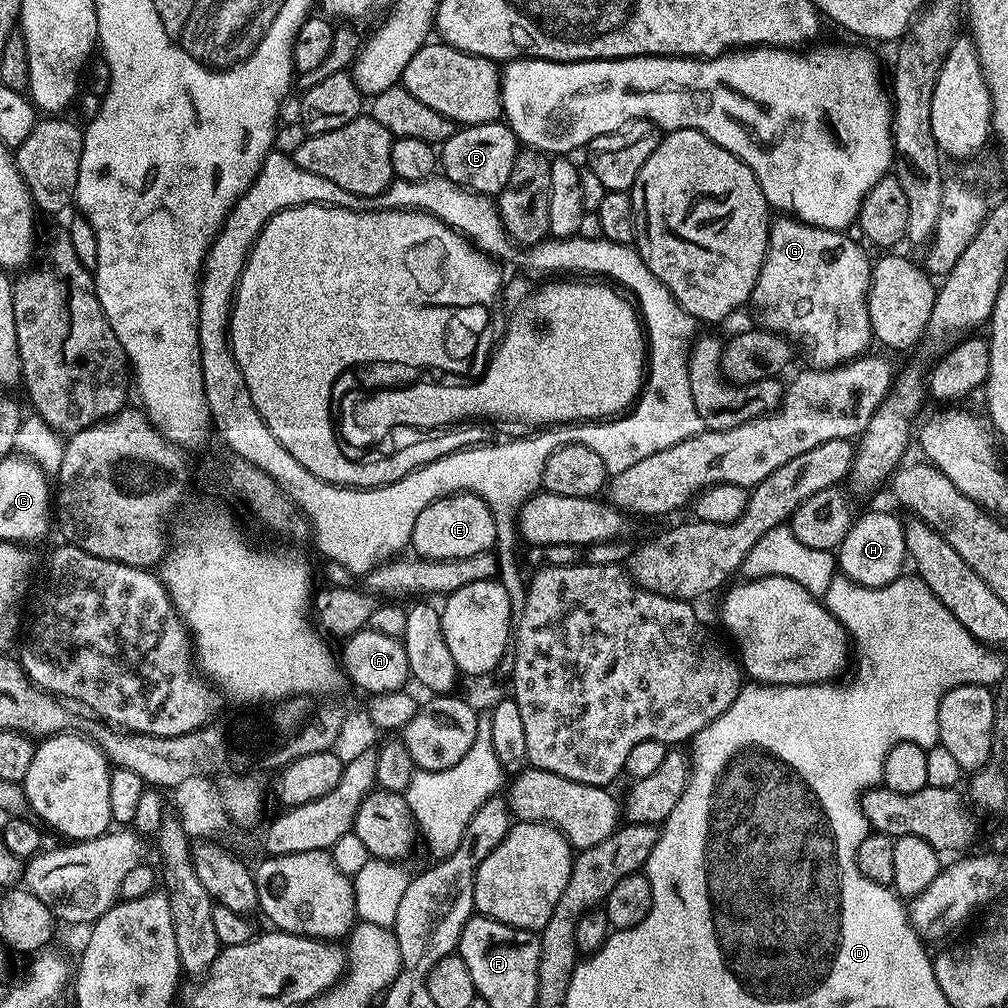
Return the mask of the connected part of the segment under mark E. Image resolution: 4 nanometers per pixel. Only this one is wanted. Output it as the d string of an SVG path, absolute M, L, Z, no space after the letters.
M455 492L453 496L443 496L414 522L410 548L417 557L426 560L456 560L487 553L496 544L496 523L490 506L482 497L473 492Z

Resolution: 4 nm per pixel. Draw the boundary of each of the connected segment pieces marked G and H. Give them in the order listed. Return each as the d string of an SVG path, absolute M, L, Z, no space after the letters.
M784 214L779 218L771 221L768 229L768 256L764 260L762 270L758 274L758 282L752 291L751 307L756 307L756 316L761 320L763 327L767 331L777 334L785 334L793 341L801 340L804 348L808 351L808 356L813 360L816 368L835 368L839 365L846 364L856 357L865 355L869 351L868 343L873 343L874 337L872 327L870 326L870 314L868 313L868 287L870 286L870 278L872 277L872 264L868 256L851 240L850 237L844 236L843 231L833 230L831 228L816 228L812 224L803 224L802 221L793 218L791 215Z
M868 512L862 517L859 515L853 521L846 538L840 543L839 571L855 584L861 584L867 588L881 588L894 582L905 571L904 560L906 564L908 556L904 529L905 525L900 524L899 518L891 516L888 512Z

